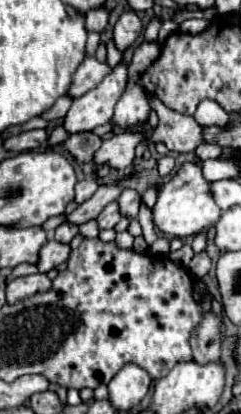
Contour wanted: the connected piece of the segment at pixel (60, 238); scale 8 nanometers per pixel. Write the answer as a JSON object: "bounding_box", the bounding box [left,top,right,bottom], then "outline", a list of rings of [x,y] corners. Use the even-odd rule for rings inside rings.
{"bounding_box":[55,222,77,244],"outline":[[[63,222],[57,230],[55,230],[55,240],[61,244],[69,244],[73,238],[77,236],[77,226],[71,226],[69,222]]]}

